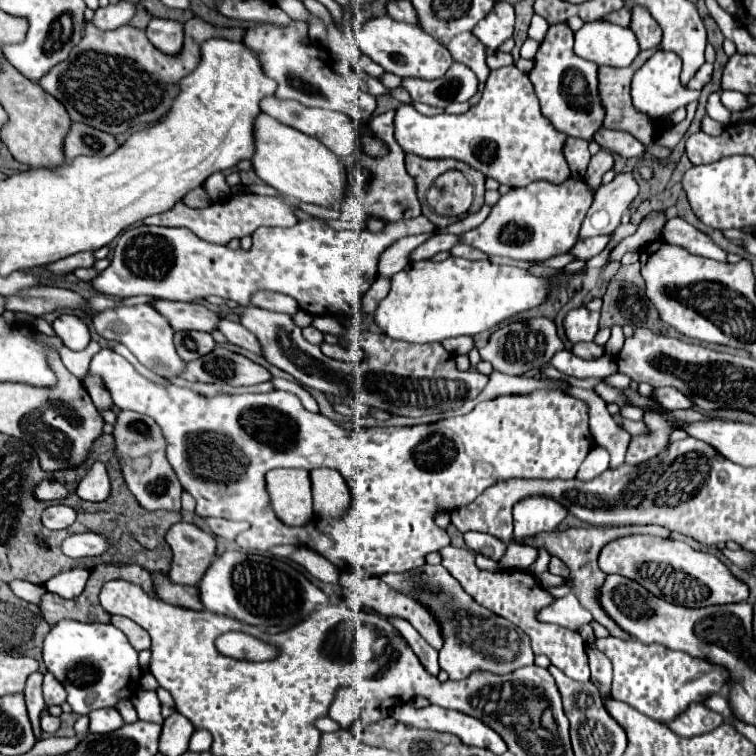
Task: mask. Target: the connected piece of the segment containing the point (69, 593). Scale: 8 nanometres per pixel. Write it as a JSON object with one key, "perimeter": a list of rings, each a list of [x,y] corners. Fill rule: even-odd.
{"perimeter":[[[69,569],[69,571],[63,571],[63,573],[55,575],[53,579],[49,579],[45,583],[45,589],[59,597],[73,599],[73,597],[77,597],[77,589],[85,587],[85,581],[87,581],[85,569]]]}

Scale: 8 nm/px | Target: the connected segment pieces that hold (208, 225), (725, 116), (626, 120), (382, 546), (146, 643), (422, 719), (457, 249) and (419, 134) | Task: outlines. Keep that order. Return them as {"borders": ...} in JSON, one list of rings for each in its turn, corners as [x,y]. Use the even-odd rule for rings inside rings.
{"borders":[[[[237,193],[237,195],[231,195],[231,199],[215,201],[203,209],[191,209],[179,201],[173,209],[159,213],[159,215],[151,215],[151,217],[143,219],[143,223],[145,225],[163,225],[163,227],[187,227],[207,243],[227,245],[233,239],[251,236],[253,231],[261,225],[293,227],[297,223],[297,217],[293,213],[293,207],[287,201],[283,201],[281,197],[261,197],[261,195],[253,195],[253,193]]],[[[717,91],[709,95],[707,105],[705,105],[705,111],[707,111],[707,115],[709,115],[711,119],[715,119],[715,121],[719,121],[719,123],[729,123],[729,119],[731,119],[731,111],[727,111],[727,109],[721,105]]],[[[647,49],[647,51],[639,51],[639,55],[635,57],[635,61],[629,65],[629,67],[623,67],[623,69],[615,69],[615,67],[599,67],[599,93],[601,93],[601,99],[603,99],[603,105],[605,105],[605,127],[607,129],[621,129],[621,131],[627,131],[631,133],[637,141],[641,141],[655,157],[663,159],[667,157],[671,151],[667,147],[657,147],[653,145],[655,141],[655,133],[657,133],[657,123],[653,119],[649,119],[645,113],[637,111],[633,107],[633,101],[631,101],[631,95],[629,95],[629,89],[631,89],[631,77],[633,73],[655,53],[657,49]]],[[[101,349],[93,357],[89,373],[103,377],[103,383],[119,409],[145,413],[153,417],[155,423],[163,429],[163,437],[167,441],[167,459],[173,465],[173,471],[183,489],[195,497],[197,515],[249,521],[251,529],[237,537],[241,551],[267,552],[273,547],[273,541],[277,541],[279,545],[313,549],[339,569],[365,567],[365,575],[375,577],[419,569],[425,565],[425,557],[429,553],[439,551],[451,543],[445,529],[439,529],[433,521],[437,511],[459,509],[461,505],[475,501],[475,497],[493,483],[507,481],[511,477],[573,479],[593,447],[585,403],[561,391],[539,389],[525,395],[501,395],[497,399],[477,403],[477,407],[463,417],[449,417],[431,425],[371,427],[347,431],[337,427],[325,415],[307,411],[301,401],[287,391],[273,389],[259,395],[203,397],[191,389],[153,383],[139,375],[127,359],[111,349]],[[275,467],[337,469],[351,489],[351,505],[347,513],[333,521],[315,517],[315,523],[311,519],[303,527],[283,525],[273,513],[269,497],[263,499],[265,473]]],[[[117,615],[111,617],[111,623],[127,635],[129,643],[131,643],[137,651],[143,651],[143,649],[149,649],[149,647],[151,647],[151,637],[149,637],[149,633],[147,633],[145,629],[141,629],[137,623],[125,621],[125,617],[117,617]]],[[[405,703],[405,705],[393,707],[391,715],[401,723],[409,723],[409,725],[415,725],[421,729],[453,733],[467,745],[485,747],[497,755],[507,751],[505,741],[491,727],[487,727],[483,721],[469,717],[461,711],[443,709],[439,705],[429,705],[423,709],[417,709],[417,707],[411,707]]],[[[463,243],[455,245],[455,247],[451,249],[451,253],[453,253],[453,255],[457,255],[457,257],[473,259],[473,261],[479,261],[479,259],[487,259],[487,255],[485,255],[485,253],[481,253],[479,249],[473,249],[471,245],[463,245]]],[[[515,65],[491,71],[481,101],[465,115],[425,117],[413,105],[401,105],[395,111],[393,125],[395,141],[405,153],[425,159],[459,159],[501,185],[525,187],[535,181],[559,185],[569,179],[569,165],[561,151],[567,137],[561,137],[545,121],[529,77]]]]}

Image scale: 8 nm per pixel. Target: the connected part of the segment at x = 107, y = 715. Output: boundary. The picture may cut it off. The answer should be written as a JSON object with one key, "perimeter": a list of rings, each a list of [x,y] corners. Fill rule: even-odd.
{"perimeter":[[[109,707],[109,709],[95,709],[93,713],[89,713],[89,719],[91,719],[89,731],[91,733],[99,733],[99,735],[111,733],[111,731],[119,729],[125,723],[123,717],[119,715],[119,711],[113,709],[113,707]]]}

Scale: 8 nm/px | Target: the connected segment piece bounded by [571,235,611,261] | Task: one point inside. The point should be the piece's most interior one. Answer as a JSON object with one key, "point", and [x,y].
{"point":[589,248]}

